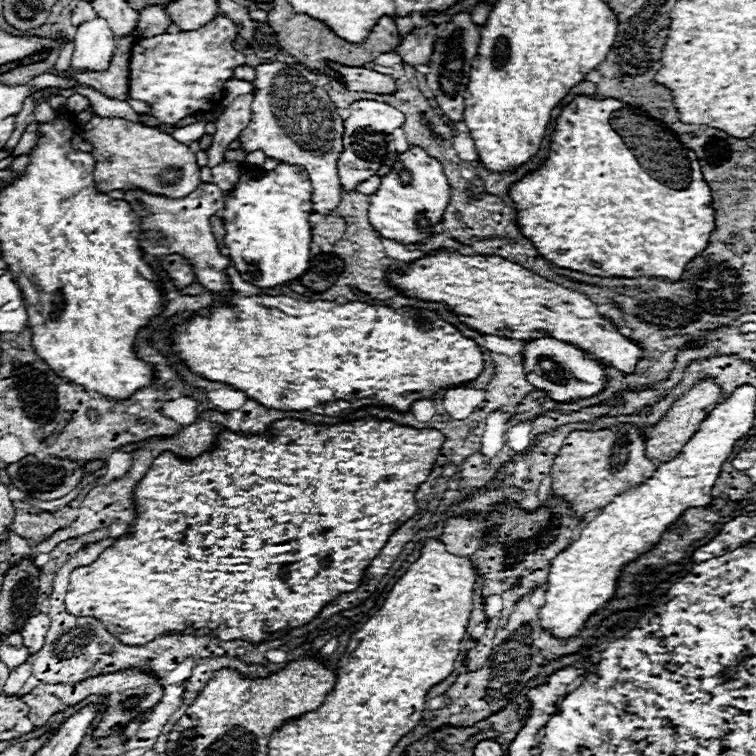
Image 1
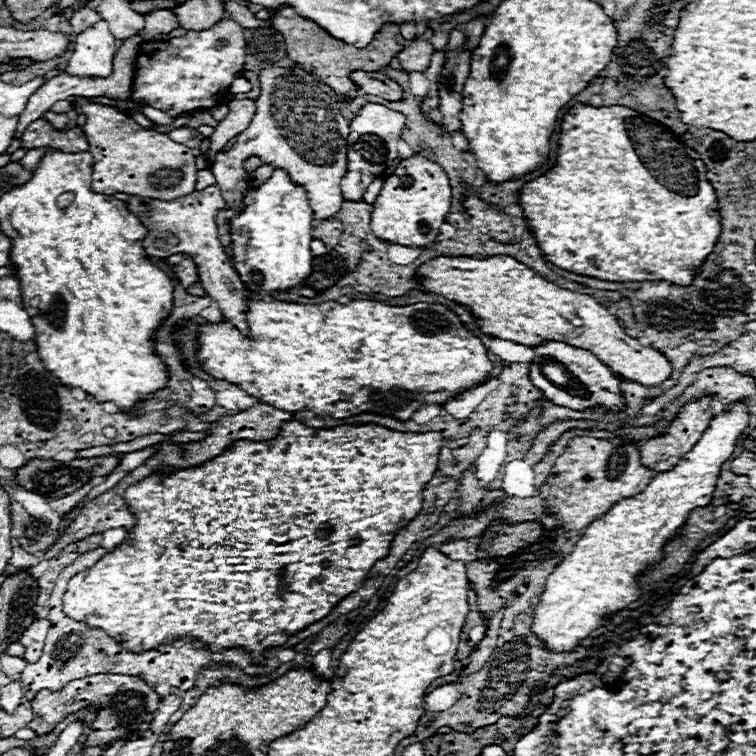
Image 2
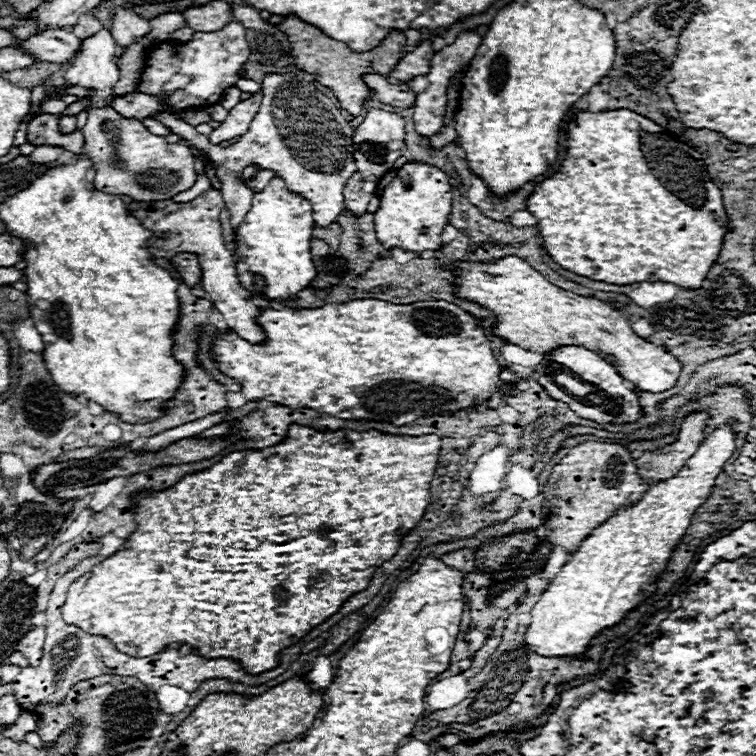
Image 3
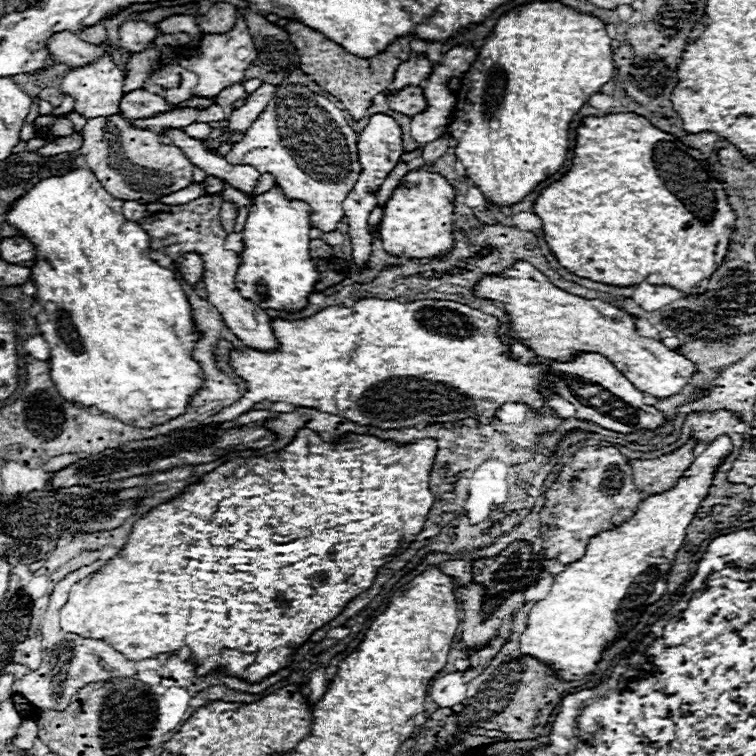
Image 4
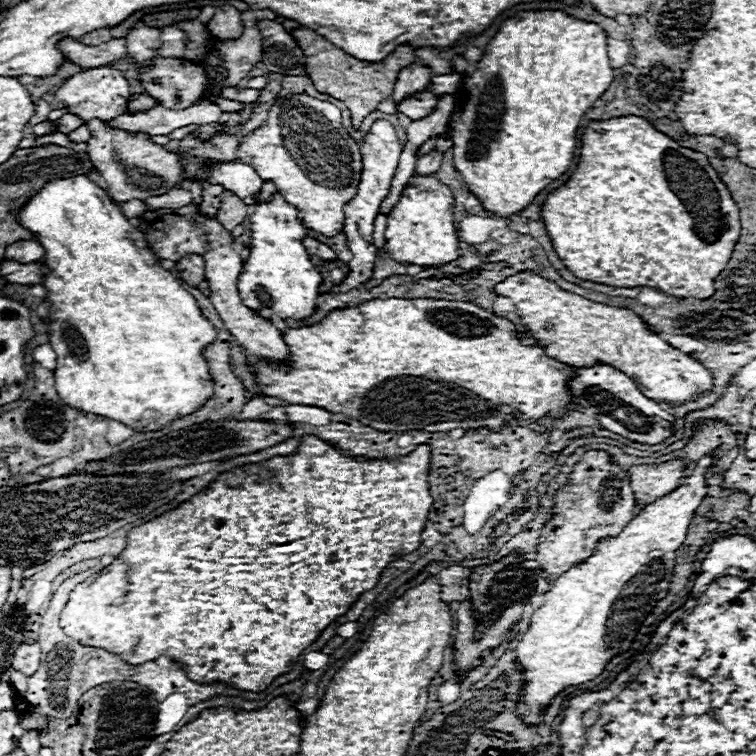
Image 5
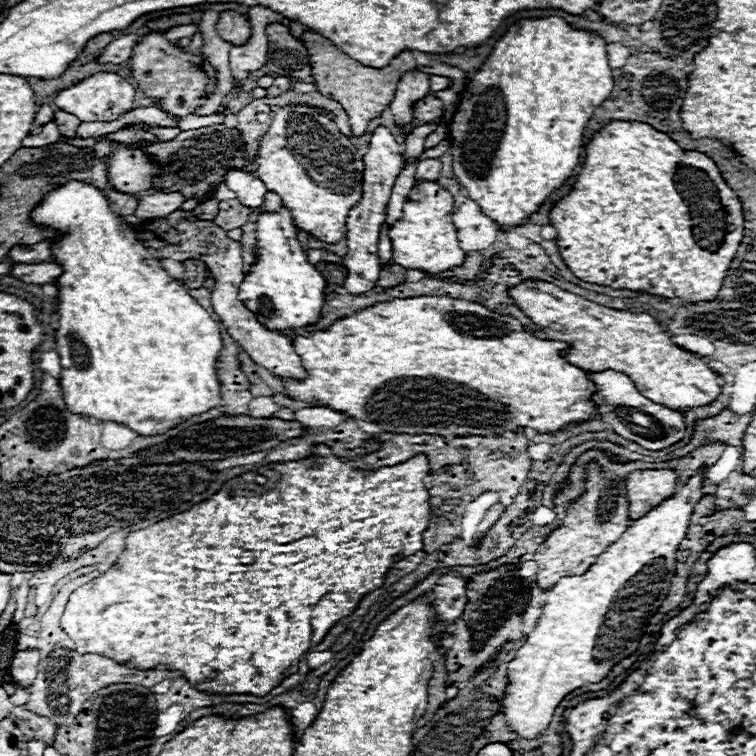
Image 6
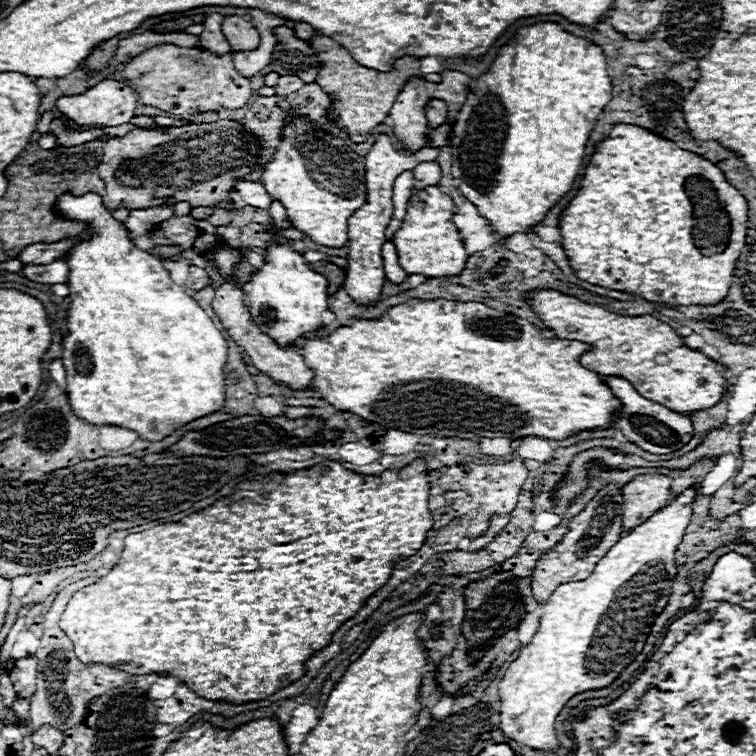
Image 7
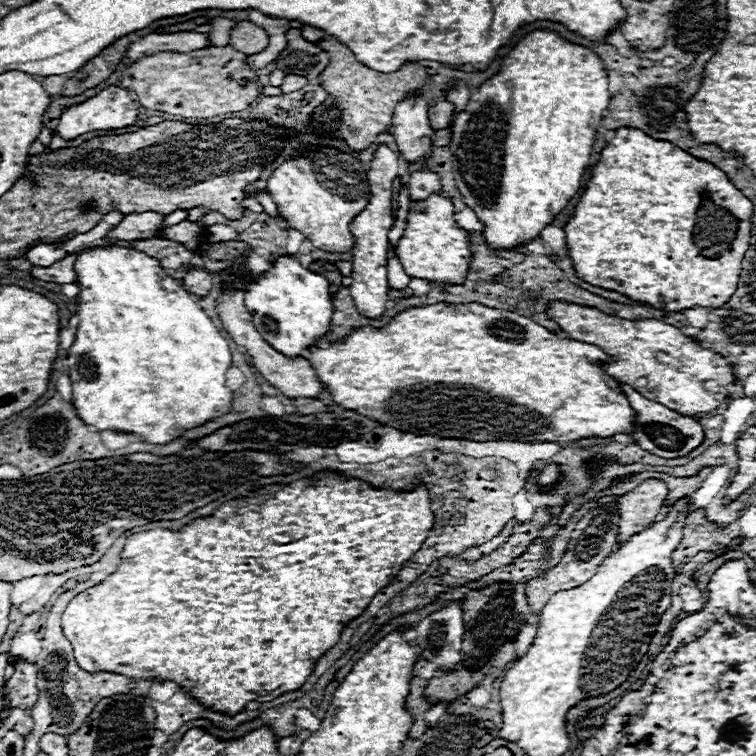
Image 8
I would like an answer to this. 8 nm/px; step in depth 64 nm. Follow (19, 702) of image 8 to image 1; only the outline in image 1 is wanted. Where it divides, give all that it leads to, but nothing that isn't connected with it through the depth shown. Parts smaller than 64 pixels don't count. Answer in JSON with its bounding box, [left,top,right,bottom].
[22,612,50,654]

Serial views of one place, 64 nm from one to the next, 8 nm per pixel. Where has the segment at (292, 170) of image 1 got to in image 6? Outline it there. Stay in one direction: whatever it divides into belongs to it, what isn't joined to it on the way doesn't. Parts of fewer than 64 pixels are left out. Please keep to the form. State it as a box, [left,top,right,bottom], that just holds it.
[240,204,324,330]

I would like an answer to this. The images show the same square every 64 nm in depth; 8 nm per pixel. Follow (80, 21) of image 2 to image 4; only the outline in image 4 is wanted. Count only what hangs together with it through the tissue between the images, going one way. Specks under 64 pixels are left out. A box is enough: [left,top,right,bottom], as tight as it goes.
[76,24,108,44]

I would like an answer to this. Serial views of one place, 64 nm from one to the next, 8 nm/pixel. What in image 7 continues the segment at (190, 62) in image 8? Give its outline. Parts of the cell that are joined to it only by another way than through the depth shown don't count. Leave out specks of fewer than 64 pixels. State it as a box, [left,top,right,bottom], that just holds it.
[122,44,252,116]

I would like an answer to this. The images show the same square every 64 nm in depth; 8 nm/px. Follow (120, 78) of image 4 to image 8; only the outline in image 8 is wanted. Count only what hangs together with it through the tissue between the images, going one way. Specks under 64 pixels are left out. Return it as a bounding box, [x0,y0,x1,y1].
[58,84,138,140]

